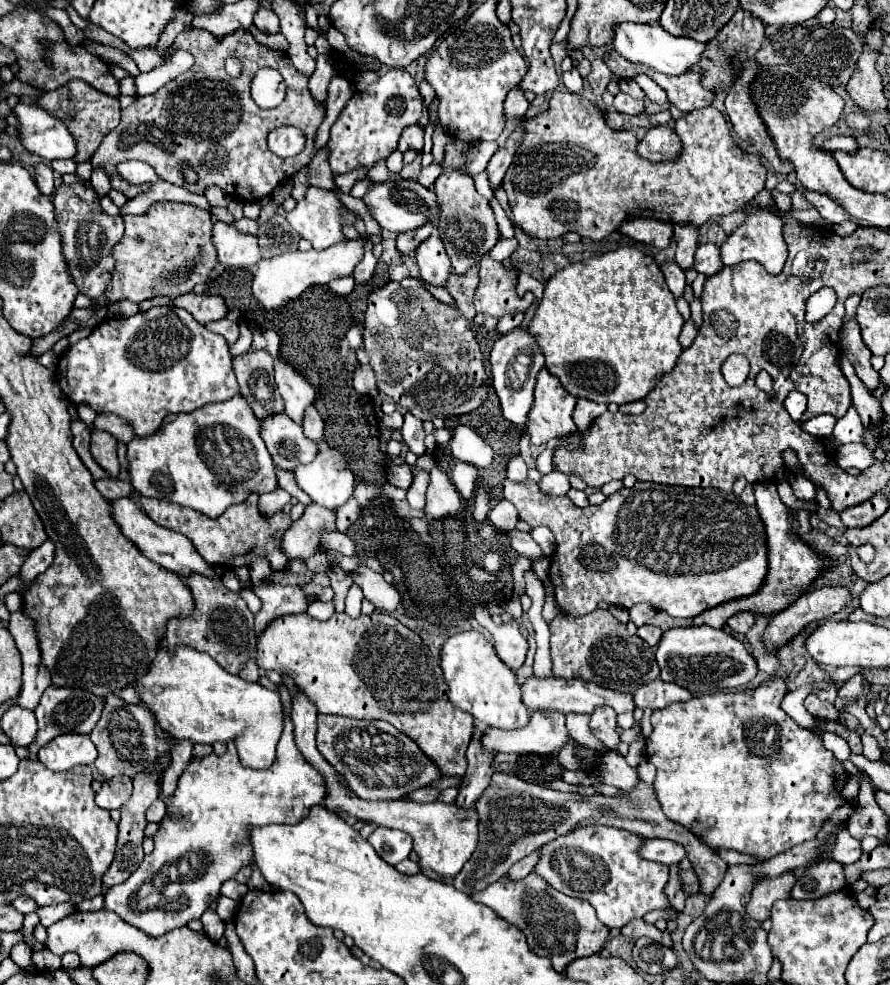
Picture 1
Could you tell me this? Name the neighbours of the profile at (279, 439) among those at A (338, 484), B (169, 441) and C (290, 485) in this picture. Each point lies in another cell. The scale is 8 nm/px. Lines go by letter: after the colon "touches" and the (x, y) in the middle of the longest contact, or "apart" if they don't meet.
A: touches (307, 462)
B: touches (265, 445)
C: touches (283, 469)

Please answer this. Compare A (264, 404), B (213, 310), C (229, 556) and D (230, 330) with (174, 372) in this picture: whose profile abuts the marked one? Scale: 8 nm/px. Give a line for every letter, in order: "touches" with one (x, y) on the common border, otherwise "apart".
A: touches (235, 376)
B: touches (187, 312)
C: apart
D: touches (217, 334)

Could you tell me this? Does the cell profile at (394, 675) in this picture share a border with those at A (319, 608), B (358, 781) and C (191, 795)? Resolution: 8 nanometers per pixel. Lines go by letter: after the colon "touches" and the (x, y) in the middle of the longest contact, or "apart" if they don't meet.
A: touches (317, 619)
B: touches (396, 729)
C: touches (274, 670)

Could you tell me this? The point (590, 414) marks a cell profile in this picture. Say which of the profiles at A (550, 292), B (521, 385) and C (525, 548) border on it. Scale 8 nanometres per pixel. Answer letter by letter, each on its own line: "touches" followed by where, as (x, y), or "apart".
A: touches (592, 400)
B: apart
C: apart

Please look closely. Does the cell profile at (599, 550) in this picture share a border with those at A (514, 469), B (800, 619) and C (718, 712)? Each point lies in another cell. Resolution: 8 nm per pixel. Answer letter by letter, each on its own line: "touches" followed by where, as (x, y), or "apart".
A: touches (516, 481)
B: apart
C: apart

